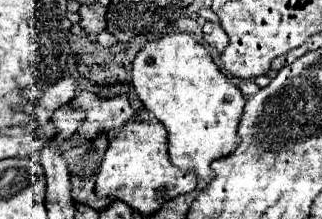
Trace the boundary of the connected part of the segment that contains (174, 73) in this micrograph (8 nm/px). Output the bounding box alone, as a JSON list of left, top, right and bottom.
[132,34,244,182]

